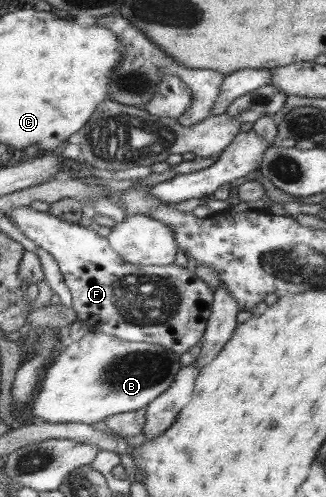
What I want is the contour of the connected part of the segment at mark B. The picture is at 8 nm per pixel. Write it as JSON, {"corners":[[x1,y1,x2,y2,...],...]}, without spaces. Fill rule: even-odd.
{"corners":[[88,332,78,341,68,341,65,345,65,350,60,353,54,363,46,368,43,381,40,383,39,391,36,392,34,402,32,402,31,405,31,416,40,417,40,419,44,419,46,423,86,423,92,425,92,423,109,418,110,415,136,411,145,408,154,398,160,397,165,390,168,390,180,367,179,355,176,355,176,353,172,351,168,351,166,347,146,342,127,342,126,340,121,340,117,336,108,335,104,332]]}

